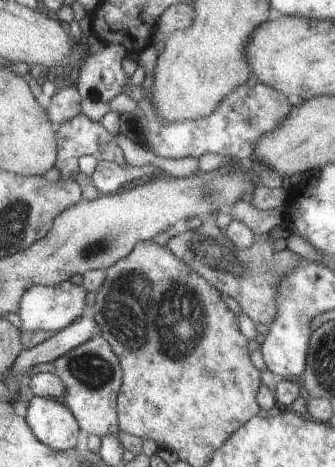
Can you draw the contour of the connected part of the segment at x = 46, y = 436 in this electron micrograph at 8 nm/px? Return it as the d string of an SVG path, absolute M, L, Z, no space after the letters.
M35 396L30 400L26 424L42 444L57 451L76 448L80 427L62 401Z

